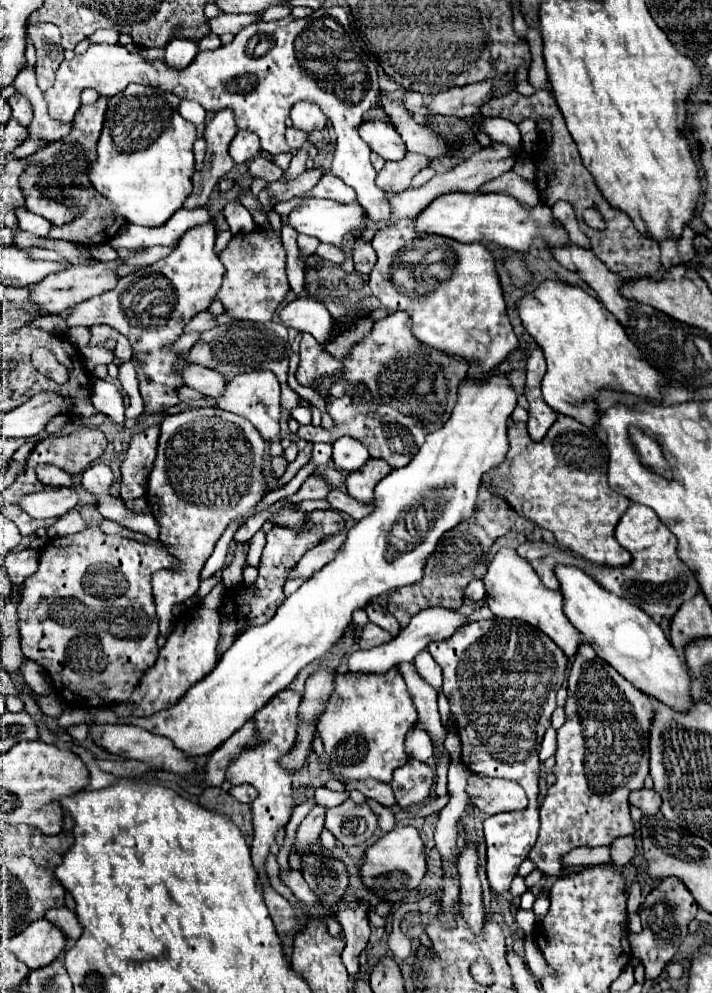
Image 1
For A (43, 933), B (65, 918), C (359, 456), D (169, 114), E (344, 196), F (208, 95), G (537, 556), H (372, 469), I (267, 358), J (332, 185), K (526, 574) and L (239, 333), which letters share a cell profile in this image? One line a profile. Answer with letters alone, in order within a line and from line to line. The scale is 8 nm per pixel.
A
B
C
D
E J
F
G
H
I L
K

